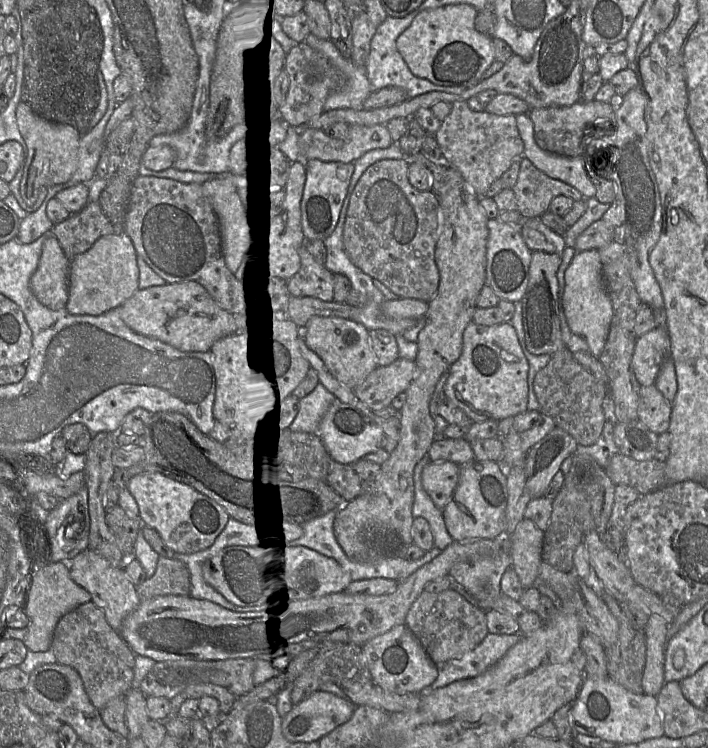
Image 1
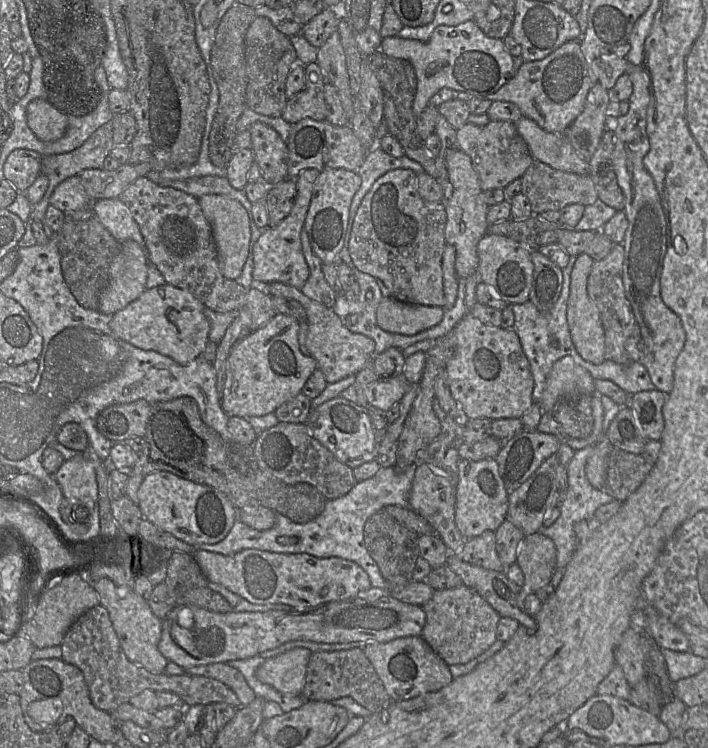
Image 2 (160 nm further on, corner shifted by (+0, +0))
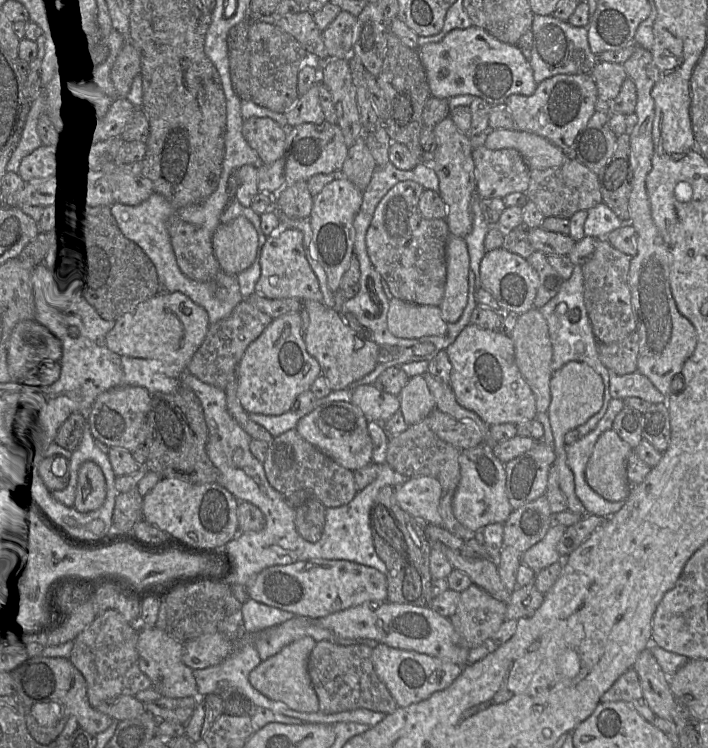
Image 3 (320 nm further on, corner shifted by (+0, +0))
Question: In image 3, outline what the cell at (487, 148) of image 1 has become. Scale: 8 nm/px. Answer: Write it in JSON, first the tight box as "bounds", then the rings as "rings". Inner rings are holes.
{"bounds":[472,145,530,199],"rings":[[[483,145],[472,149],[472,159],[480,199],[503,199],[508,194],[525,193],[528,189],[530,169],[517,150],[492,150]]]}

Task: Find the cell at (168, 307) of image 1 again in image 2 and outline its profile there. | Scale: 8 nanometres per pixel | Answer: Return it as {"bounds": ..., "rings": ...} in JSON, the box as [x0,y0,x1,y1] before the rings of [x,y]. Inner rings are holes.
{"bounds":[109,283,210,365],"rings":[[[165,283],[146,289],[135,301],[115,313],[109,327],[116,336],[131,345],[156,351],[185,365],[201,357],[209,341],[210,324],[205,309],[188,291]]]}

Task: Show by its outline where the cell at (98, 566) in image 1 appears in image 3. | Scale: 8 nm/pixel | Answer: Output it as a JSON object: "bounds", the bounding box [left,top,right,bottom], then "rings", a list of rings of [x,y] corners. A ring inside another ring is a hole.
{"bounds":[137,627,198,698],"rings":[[[157,627],[141,629],[138,634],[137,651],[141,671],[148,676],[154,687],[160,694],[167,698],[198,697],[198,689],[194,670],[183,661],[184,644],[172,636],[166,630]]]}

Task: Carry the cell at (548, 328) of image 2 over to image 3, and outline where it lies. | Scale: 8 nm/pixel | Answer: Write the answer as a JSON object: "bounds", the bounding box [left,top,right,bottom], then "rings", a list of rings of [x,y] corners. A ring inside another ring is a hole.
{"bounds":[538,265,612,438],"rings":[[[574,265],[574,270],[571,277],[564,280],[558,294],[538,310],[546,320],[548,326],[549,338],[553,350],[551,362],[552,371],[555,372],[559,370],[569,361],[580,361],[593,368],[603,380],[604,399],[601,409],[576,429],[579,436],[582,438],[592,431],[604,416],[612,396],[610,394],[609,370],[599,359],[597,351],[599,342],[593,333],[592,325],[584,303],[583,273],[581,265]],[[573,309],[579,309],[581,312],[580,319],[576,323],[571,323],[569,320],[569,312]]]}

